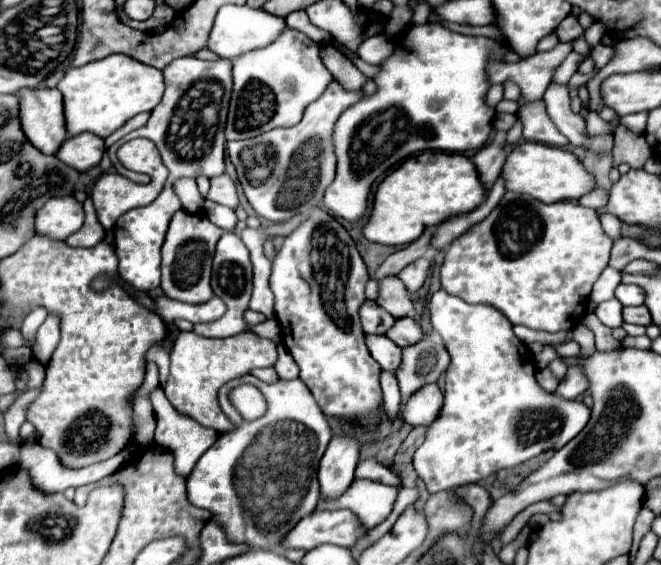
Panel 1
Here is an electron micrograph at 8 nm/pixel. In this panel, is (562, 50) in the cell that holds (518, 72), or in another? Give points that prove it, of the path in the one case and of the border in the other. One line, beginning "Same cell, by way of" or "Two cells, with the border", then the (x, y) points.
Same cell, by way of (540, 63)

